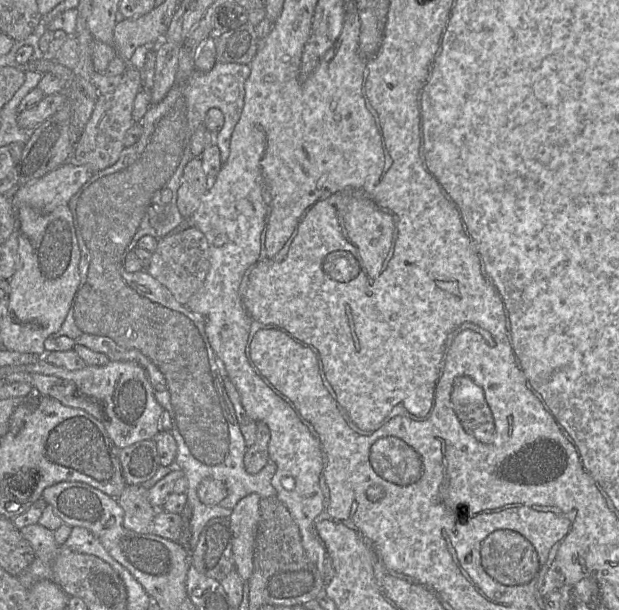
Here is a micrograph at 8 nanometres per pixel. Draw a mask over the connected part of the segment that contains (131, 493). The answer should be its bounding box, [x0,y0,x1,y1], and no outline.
[117,485,158,534]

